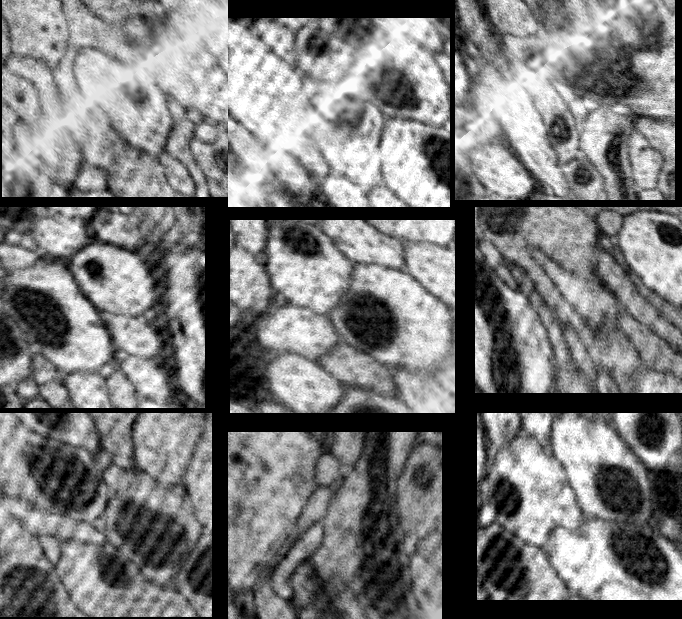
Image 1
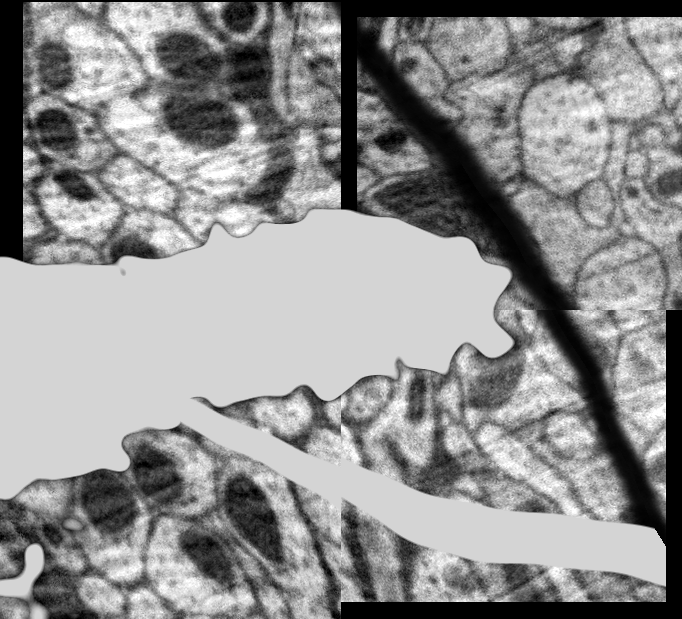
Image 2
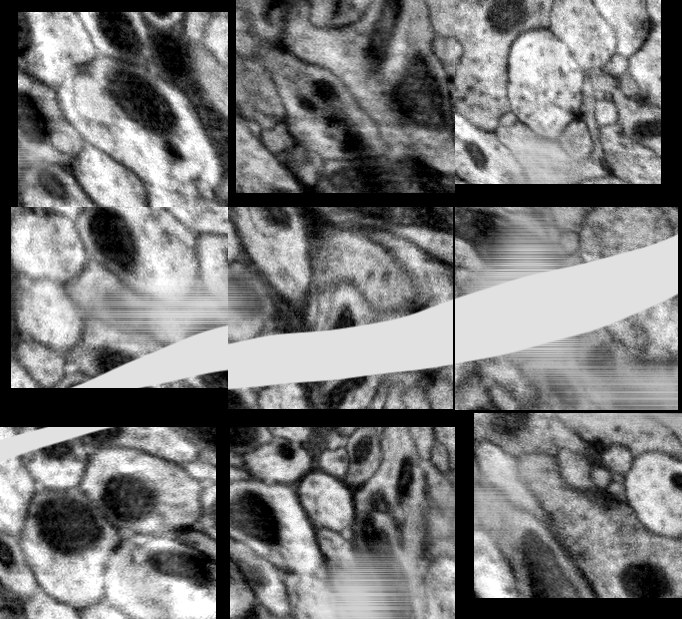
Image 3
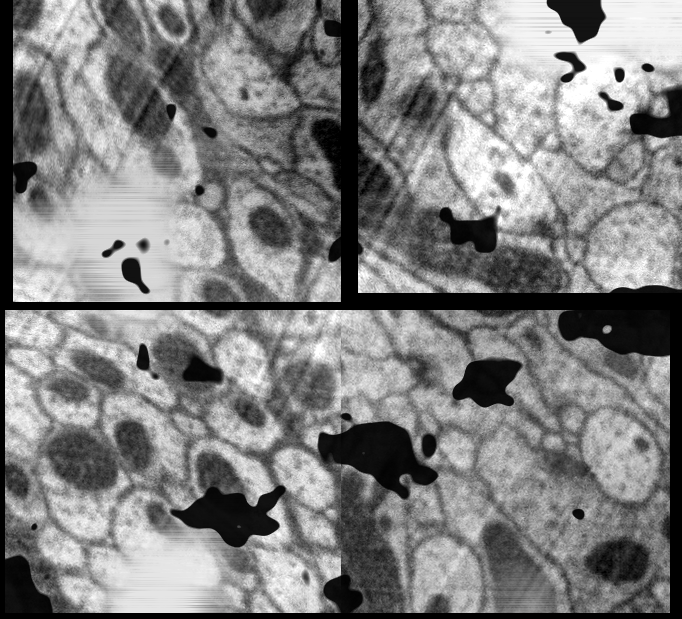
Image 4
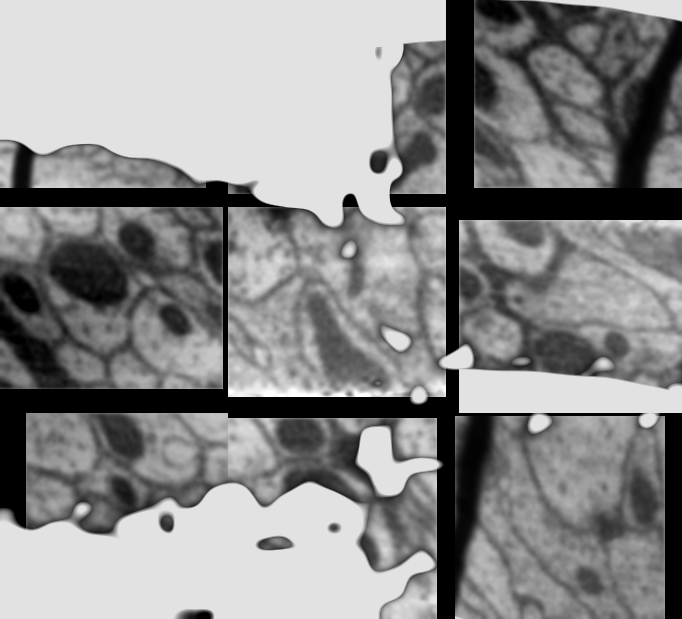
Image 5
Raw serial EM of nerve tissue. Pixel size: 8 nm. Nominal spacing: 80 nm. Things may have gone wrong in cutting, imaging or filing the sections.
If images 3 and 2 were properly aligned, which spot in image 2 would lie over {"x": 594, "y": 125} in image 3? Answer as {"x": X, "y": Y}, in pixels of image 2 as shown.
{"x": 618, "y": 183}

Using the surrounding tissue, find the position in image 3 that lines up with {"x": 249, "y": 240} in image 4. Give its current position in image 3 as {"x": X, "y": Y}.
{"x": 248, "y": 224}

